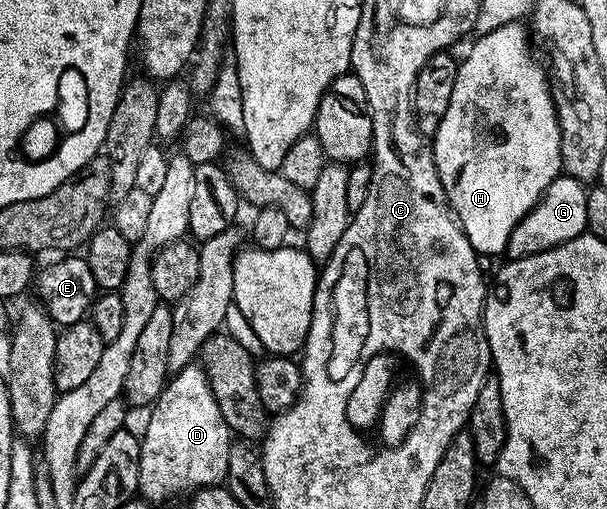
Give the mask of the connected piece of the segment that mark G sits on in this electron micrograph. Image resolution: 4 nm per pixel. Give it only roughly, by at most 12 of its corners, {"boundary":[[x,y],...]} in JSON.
{"boundary":[[556,177],[511,231],[511,260],[587,231],[587,187]]}

